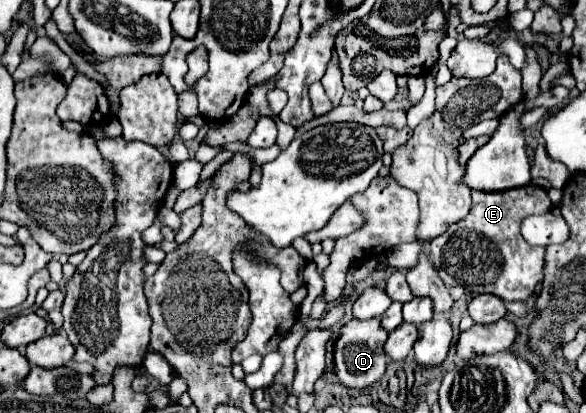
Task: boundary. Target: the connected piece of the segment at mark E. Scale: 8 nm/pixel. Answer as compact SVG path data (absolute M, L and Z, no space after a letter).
M527 185L499 193L473 191L471 199L469 215L431 241L429 255L433 253L433 267L445 285L451 285L455 277L473 295L489 293L503 301L525 301L543 279L545 249L527 245L519 233L519 225L527 215L551 211L553 203L547 191Z

